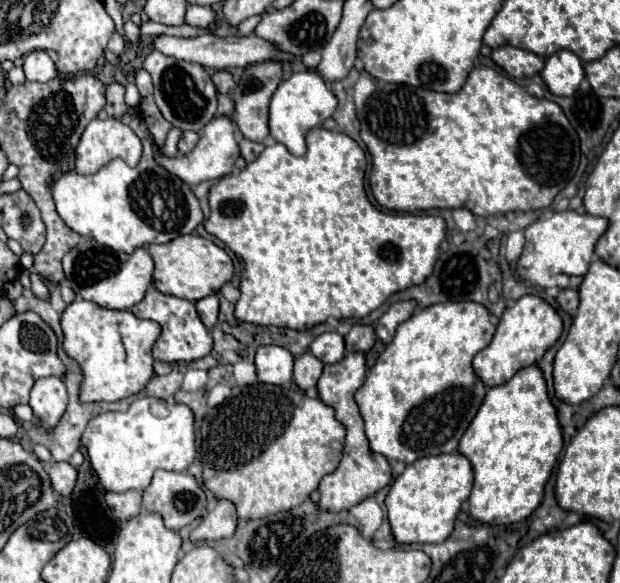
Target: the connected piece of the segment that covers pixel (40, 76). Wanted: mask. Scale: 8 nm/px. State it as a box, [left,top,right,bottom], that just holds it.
[23,50,57,82]

